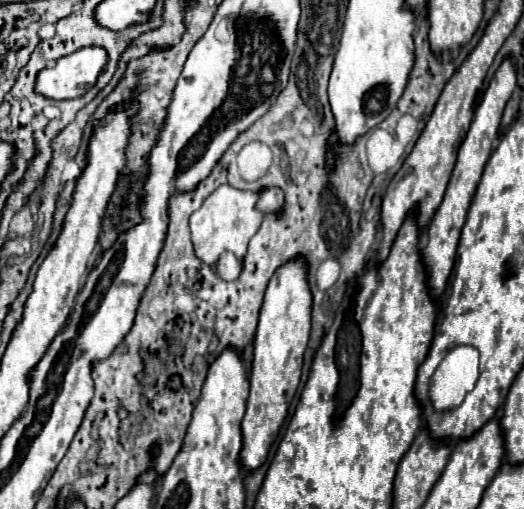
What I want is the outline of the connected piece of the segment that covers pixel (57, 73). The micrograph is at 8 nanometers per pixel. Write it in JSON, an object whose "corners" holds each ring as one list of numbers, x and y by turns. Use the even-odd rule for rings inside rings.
{"corners":[[90,46,84,50,76,50,64,58,60,58,54,66,46,66,44,70,40,70,40,74,36,76,36,92,46,98,52,98,52,100,80,98,96,84,96,78,104,70,106,62,108,62,108,54,104,48]]}

